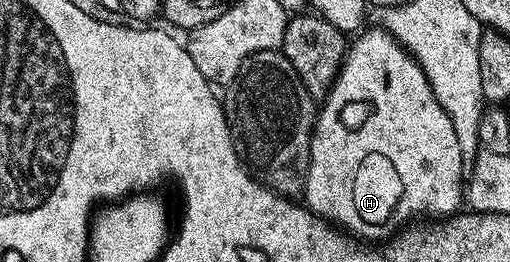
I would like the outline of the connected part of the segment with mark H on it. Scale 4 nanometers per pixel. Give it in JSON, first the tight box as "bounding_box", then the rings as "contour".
{"bounding_box":[302,28,465,243],"contour":[[[382,28],[362,33],[350,42],[343,66],[318,106],[302,196],[307,197],[306,208],[316,218],[326,219],[352,238],[383,243],[411,223],[406,221],[413,220],[415,213],[428,213],[435,217],[431,219],[446,219],[460,212],[462,205],[459,204],[465,201],[465,182],[452,114],[437,103],[419,62]]]}

